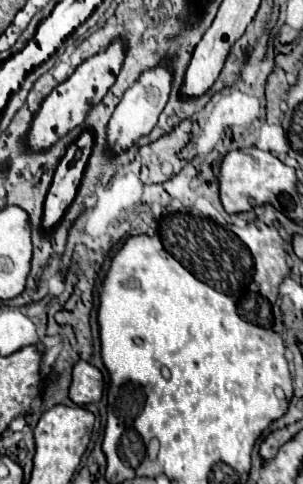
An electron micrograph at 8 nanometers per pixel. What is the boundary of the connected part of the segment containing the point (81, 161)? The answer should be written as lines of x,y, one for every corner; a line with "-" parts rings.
83,131
79,139
73,141
73,145
69,145
65,157
59,161
51,189
45,199
45,213
43,213
45,231
55,227
63,219
63,213
75,199
93,145
95,145
95,133

